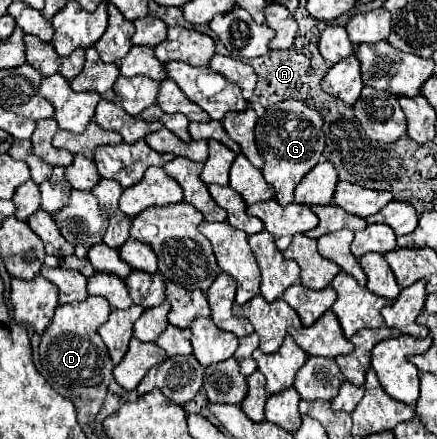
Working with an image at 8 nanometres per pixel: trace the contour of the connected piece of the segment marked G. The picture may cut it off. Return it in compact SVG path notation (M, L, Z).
M286 99L266 107L266 113L256 123L256 129L254 129L256 145L264 159L262 175L266 183L274 187L276 201L284 207L292 203L294 187L318 163L322 155L322 149L324 149L322 125L324 125L322 115L314 107L296 99Z

